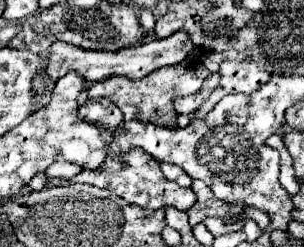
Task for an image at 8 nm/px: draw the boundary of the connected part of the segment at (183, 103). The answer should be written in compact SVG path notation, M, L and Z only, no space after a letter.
M201 88L201 90L195 95L176 98L176 100L174 100L174 110L176 110L178 114L190 114L190 112L198 110L198 106L200 106L200 104L191 104L192 101L203 100L204 102L205 100L208 99L208 96L210 96L210 94L212 94L212 92L208 92L208 94L204 96L204 94L202 94L202 88Z

